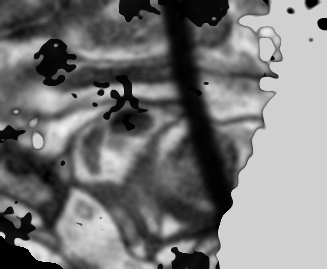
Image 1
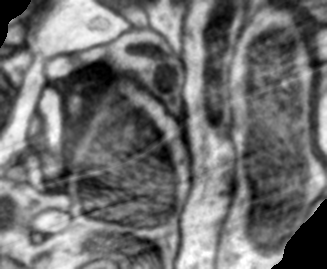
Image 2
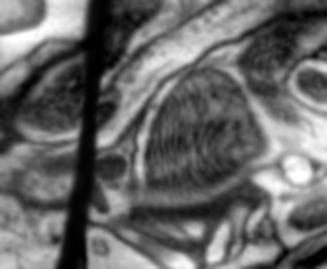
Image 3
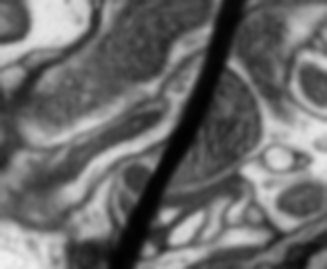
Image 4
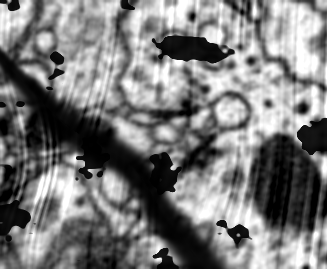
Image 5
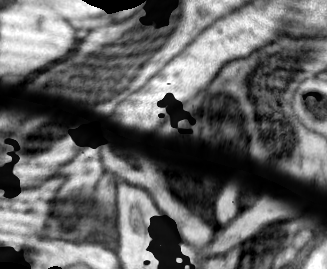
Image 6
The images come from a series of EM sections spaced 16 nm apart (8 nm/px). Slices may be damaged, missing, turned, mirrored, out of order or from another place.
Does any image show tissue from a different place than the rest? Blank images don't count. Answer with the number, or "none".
5

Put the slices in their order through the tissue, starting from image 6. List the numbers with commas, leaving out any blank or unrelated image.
6, 2, 3, 4, 1

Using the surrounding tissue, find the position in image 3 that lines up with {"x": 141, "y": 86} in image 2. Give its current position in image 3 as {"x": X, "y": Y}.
{"x": 131, "y": 183}

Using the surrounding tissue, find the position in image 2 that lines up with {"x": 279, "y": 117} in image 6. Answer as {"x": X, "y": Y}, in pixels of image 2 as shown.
{"x": 112, "y": 247}

